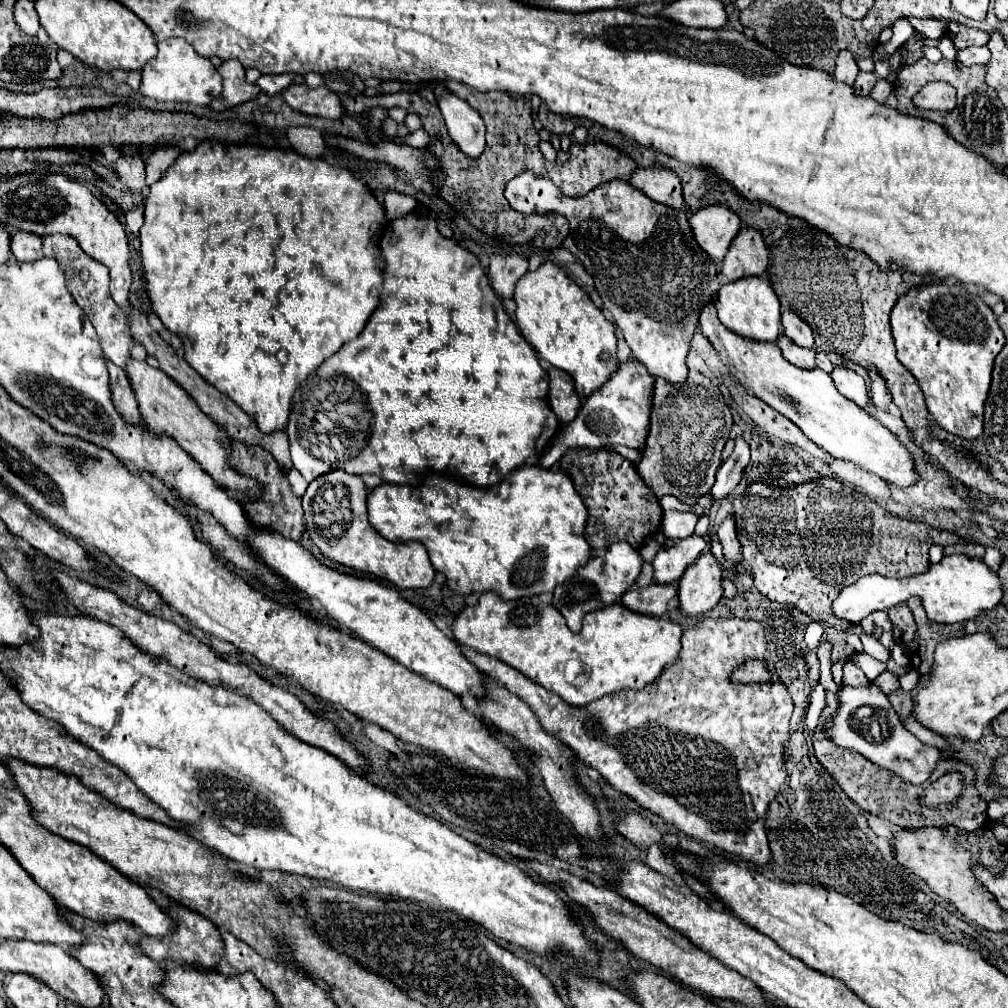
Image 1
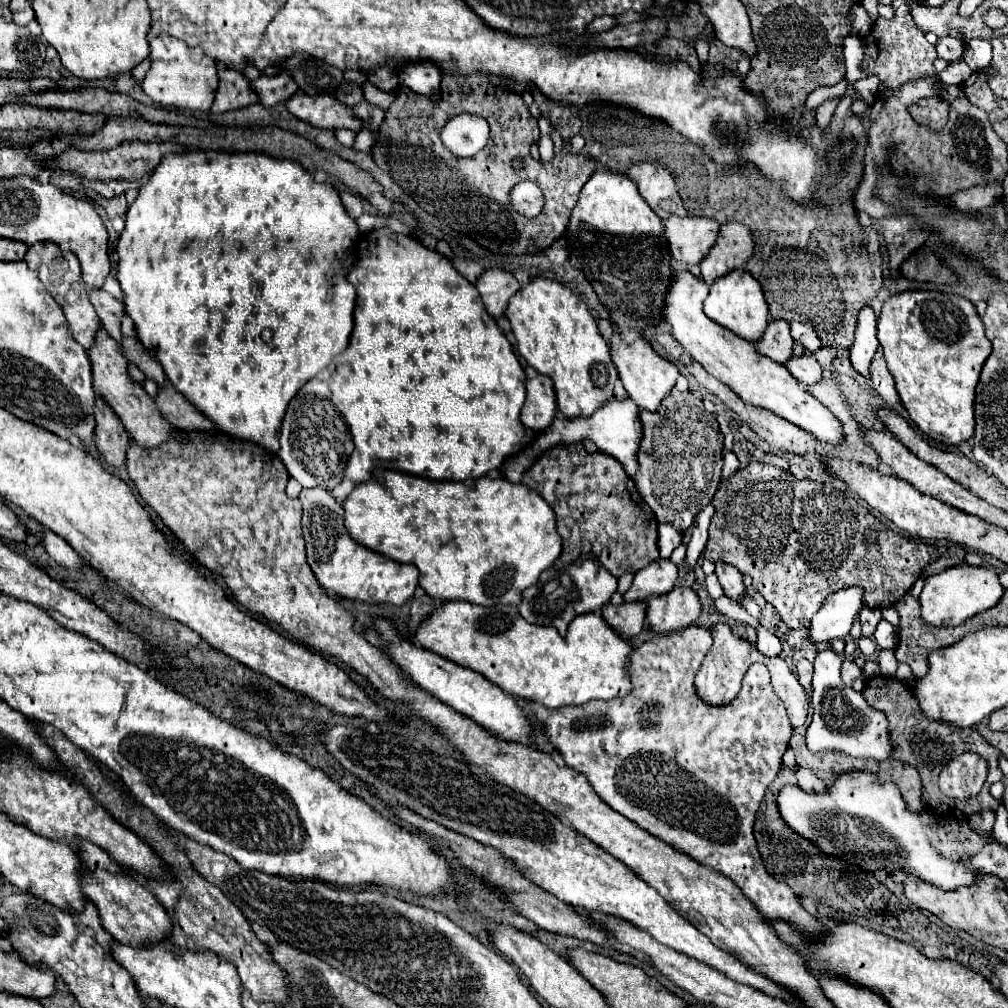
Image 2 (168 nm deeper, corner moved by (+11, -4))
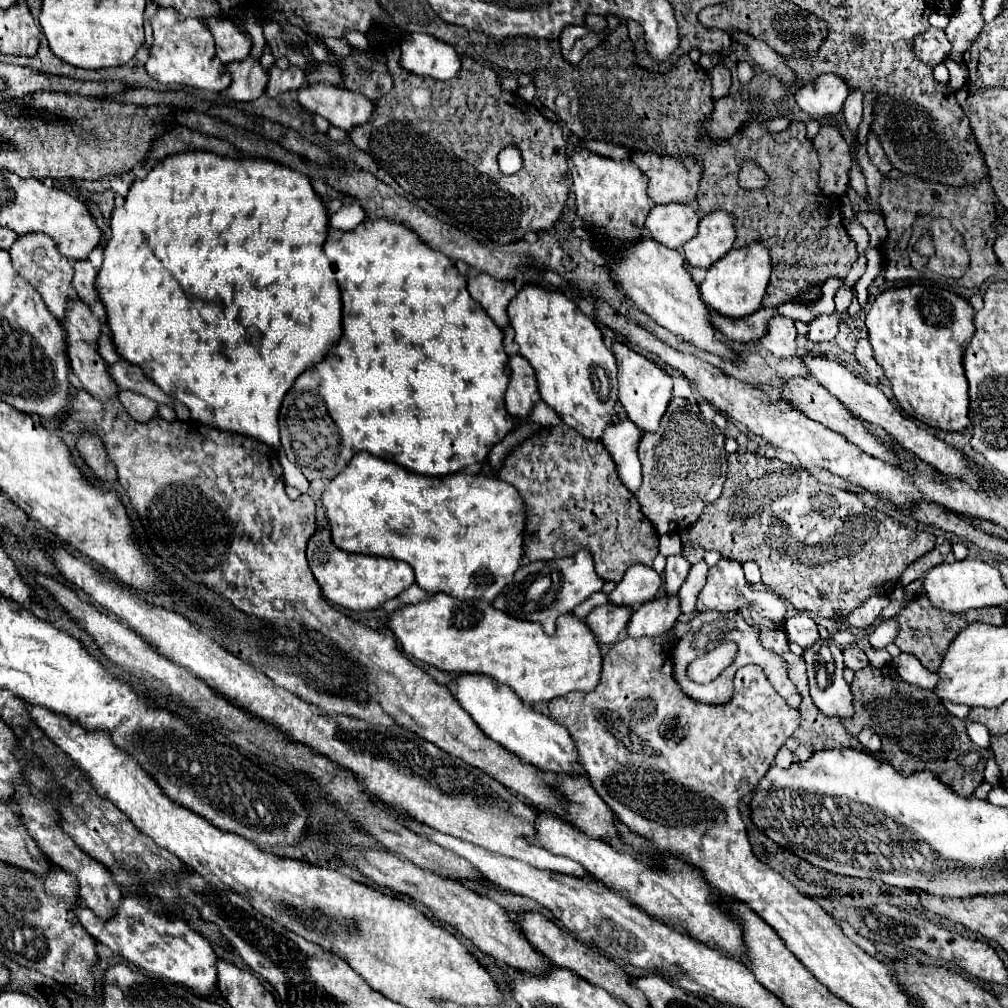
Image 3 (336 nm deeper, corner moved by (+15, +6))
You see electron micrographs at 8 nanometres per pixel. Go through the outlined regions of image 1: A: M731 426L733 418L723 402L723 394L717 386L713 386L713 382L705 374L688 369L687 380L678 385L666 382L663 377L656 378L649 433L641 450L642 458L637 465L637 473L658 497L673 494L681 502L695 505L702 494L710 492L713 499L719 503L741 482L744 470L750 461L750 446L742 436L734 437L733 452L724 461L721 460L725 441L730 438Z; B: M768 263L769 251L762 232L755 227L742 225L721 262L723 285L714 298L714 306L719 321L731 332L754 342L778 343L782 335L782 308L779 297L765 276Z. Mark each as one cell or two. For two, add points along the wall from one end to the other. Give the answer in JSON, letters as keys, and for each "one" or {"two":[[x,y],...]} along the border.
{"A":{"two":[[722,461],[715,472],[715,479],[710,487],[710,491]]},"B":{"two":[[764,276],[745,276],[735,281],[723,283]]}}

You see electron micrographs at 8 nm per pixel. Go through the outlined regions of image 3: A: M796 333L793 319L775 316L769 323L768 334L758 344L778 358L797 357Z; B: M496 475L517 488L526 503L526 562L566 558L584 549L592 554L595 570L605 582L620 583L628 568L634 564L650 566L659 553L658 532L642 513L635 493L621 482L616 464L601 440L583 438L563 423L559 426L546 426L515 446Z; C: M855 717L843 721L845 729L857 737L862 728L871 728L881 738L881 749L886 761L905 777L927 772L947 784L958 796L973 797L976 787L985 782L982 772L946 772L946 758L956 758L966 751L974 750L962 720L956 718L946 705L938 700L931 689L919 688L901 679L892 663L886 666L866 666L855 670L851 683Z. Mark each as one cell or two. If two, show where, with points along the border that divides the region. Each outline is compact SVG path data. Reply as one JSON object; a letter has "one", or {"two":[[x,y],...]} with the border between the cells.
{"A":"one","B":"one","C":"one"}

